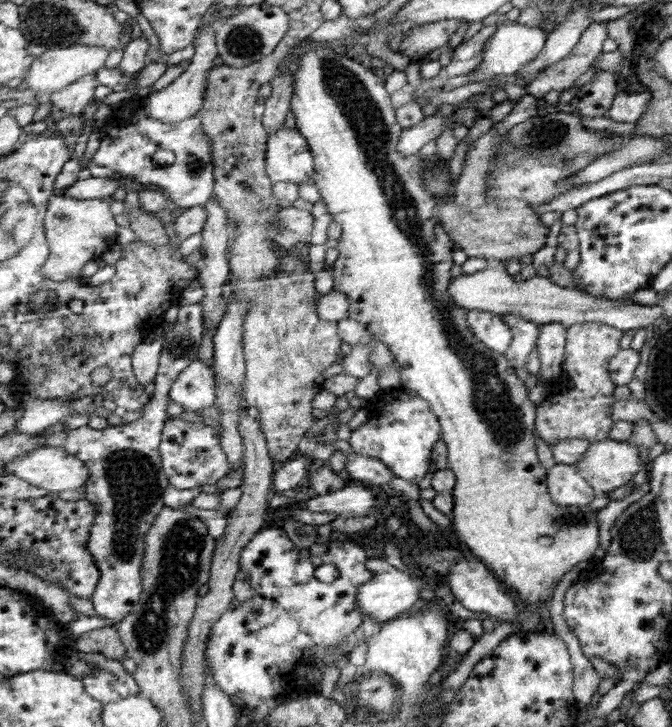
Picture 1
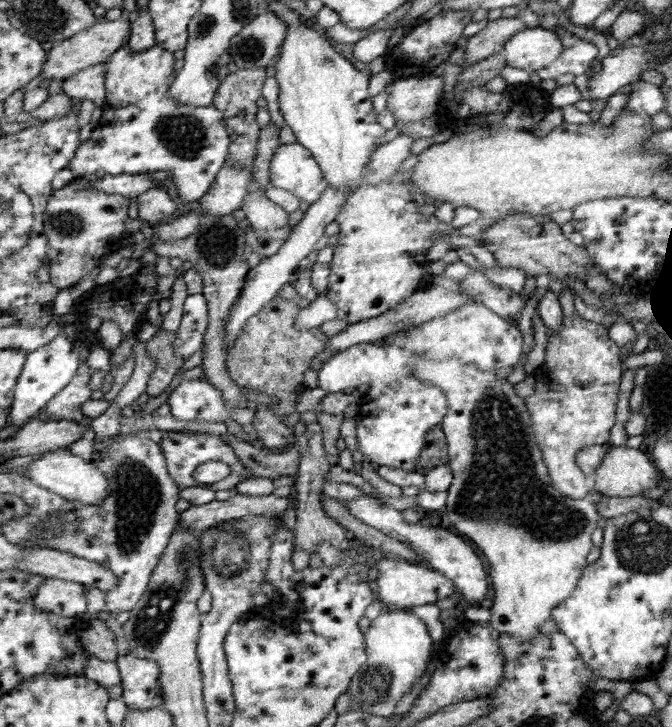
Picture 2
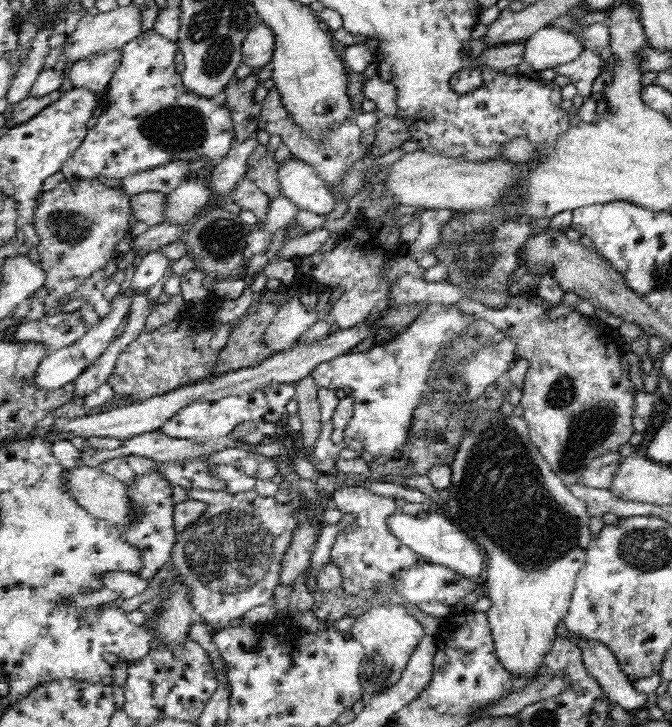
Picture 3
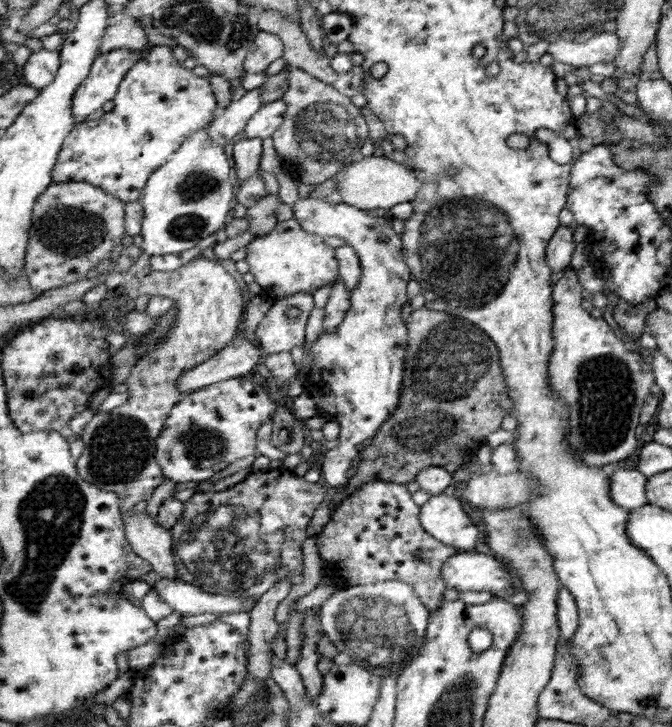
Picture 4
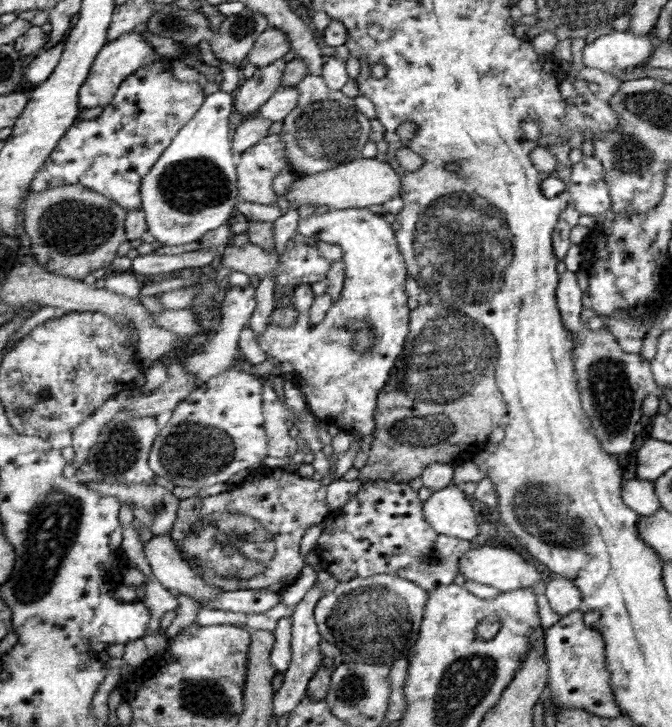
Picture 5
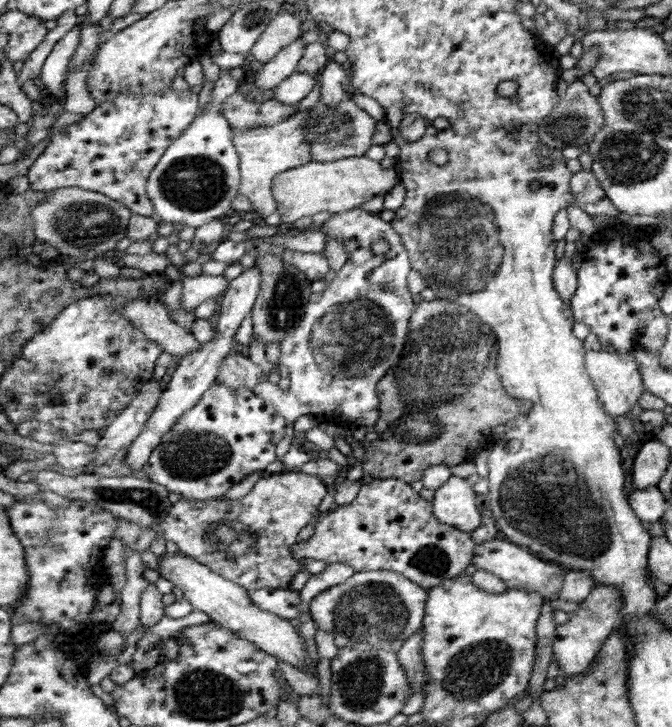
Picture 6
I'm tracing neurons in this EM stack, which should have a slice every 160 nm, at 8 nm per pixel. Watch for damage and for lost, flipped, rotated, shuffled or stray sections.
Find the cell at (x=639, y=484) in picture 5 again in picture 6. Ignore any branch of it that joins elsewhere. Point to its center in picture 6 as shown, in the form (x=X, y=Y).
(x=649, y=503)

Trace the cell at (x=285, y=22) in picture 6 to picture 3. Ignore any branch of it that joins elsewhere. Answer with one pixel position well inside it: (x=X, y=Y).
(x=259, y=48)

